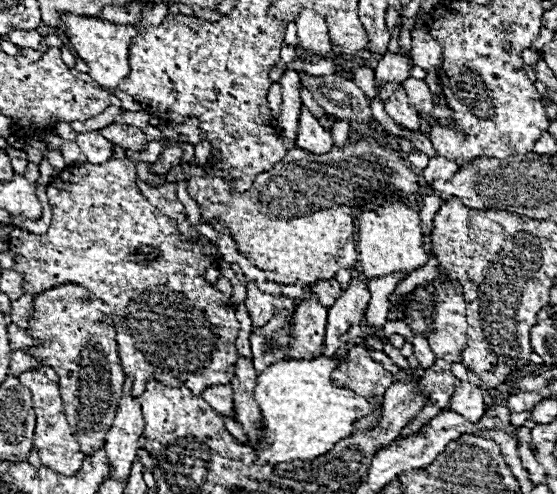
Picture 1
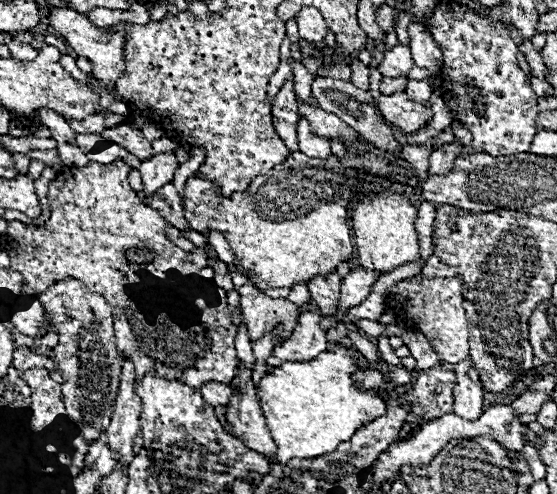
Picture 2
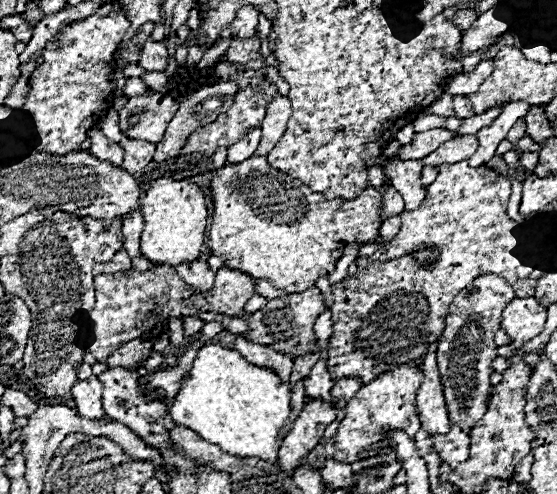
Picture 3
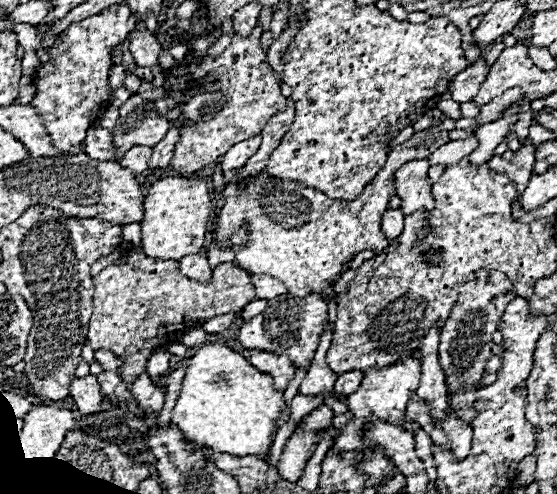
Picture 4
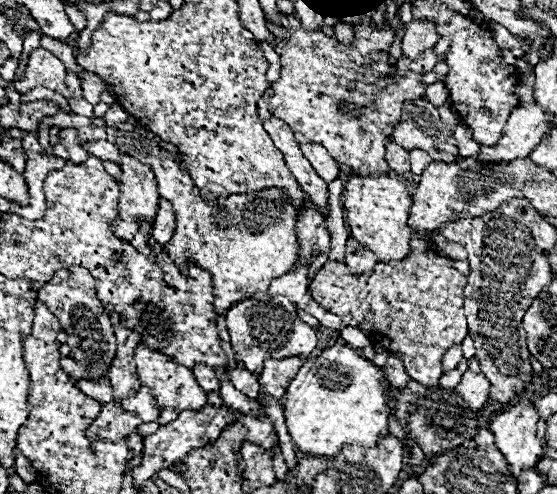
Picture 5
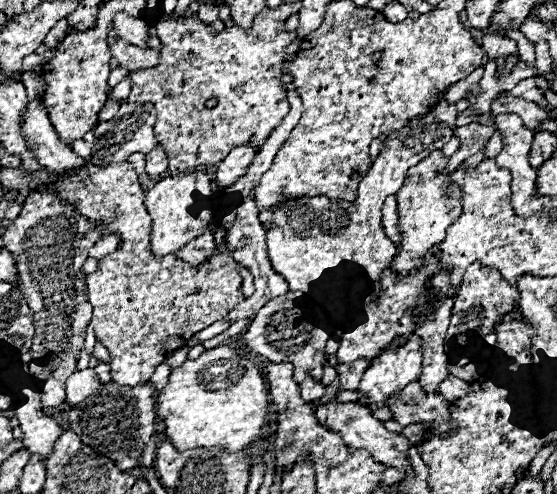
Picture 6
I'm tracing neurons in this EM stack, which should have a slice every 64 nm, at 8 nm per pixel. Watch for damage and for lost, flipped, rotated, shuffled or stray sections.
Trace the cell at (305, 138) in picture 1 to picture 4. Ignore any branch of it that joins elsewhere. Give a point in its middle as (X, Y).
(236, 157)

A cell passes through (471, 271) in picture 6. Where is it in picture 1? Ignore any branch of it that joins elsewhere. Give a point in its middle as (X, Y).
(79, 330)

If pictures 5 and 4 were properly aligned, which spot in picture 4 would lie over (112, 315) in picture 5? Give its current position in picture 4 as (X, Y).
(444, 315)

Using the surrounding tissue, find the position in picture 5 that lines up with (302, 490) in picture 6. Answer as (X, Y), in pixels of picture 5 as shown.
(254, 490)

